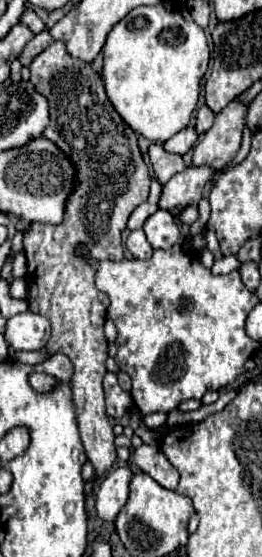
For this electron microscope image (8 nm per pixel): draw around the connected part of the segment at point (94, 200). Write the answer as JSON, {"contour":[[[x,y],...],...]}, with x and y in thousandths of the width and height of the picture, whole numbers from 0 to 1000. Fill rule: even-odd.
{"contour":[[[210,74],[187,81],[164,95],[149,95],[118,124],[118,145],[149,167],[164,167],[187,181],[187,203],[195,221],[164,235],[179,250],[233,260],[248,275],[279,285],[294,296],[294,339],[279,343],[279,354],[263,354],[263,368],[248,379],[248,397],[233,404],[187,404],[187,400],[118,400],[88,418],[88,440],[95,440],[95,461],[103,461],[103,544],[126,562],[149,562],[195,576],[195,609],[179,612],[172,627],[195,634],[240,634],[271,645],[286,666],[271,677],[271,706],[279,706],[279,727],[294,745],[294,767],[309,777],[309,792],[324,803],[332,824],[355,831],[363,860],[393,856],[424,835],[447,824],[439,810],[439,781],[431,767],[401,745],[401,716],[393,716],[393,677],[408,670],[401,645],[408,645],[408,609],[393,601],[393,580],[416,551],[416,533],[385,526],[363,515],[363,497],[340,469],[355,465],[424,465],[454,469],[469,465],[469,443],[462,443],[462,415],[485,404],[492,386],[569,354],[569,303],[546,293],[546,278],[523,264],[515,235],[454,210],[454,203],[431,196],[424,181],[401,171],[393,142],[355,127],[347,117],[324,117],[317,110],[279,110],[248,95],[248,81],[233,74]],[[324,433],[347,443],[340,465],[294,461],[279,454],[286,440]]]}

